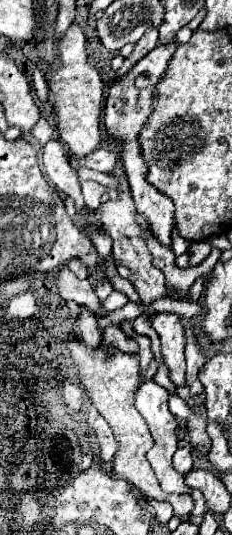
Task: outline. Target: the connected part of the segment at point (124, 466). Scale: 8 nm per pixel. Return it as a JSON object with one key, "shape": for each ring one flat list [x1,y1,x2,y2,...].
{"shape":[[77,338,69,340,67,348,69,348,73,364,77,368,81,386,85,388,85,392,89,396,89,402,107,420,107,424,111,426,113,436,119,444,119,448,115,452,115,458,113,458,113,474,121,480,131,482,137,490,141,490,149,498,171,502,171,506,175,510,175,516,189,514,193,510,191,496,187,496,187,494,165,494,161,490,161,486,157,484,157,478,153,474,153,468,151,468,149,460,145,458,145,454,153,446,153,438,149,434,149,426,147,426,145,418,141,418,141,414,135,408,133,376,139,376,139,362,133,356,129,356,129,354,117,350,117,348,109,348,109,350,103,350,101,346,91,348,91,346,85,346]]}

